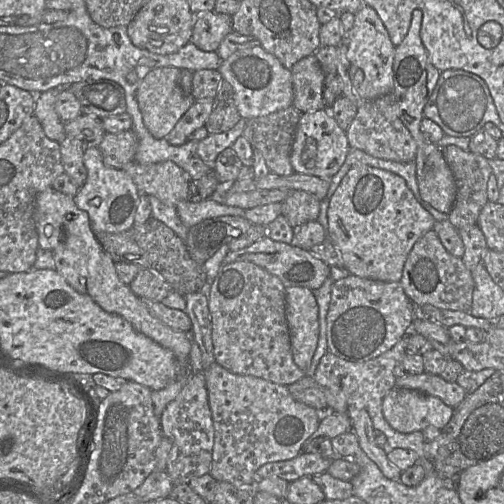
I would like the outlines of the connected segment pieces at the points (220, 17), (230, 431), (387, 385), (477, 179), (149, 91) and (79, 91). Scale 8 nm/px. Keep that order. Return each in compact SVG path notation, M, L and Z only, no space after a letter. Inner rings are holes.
M214 10L195 15L192 43L203 51L216 51L224 37L233 31L232 16Z
M217 362L204 370L214 425L210 475L236 487L251 487L256 471L264 464L290 460L303 451L306 440L317 430L323 413L296 400L285 385L234 374Z
M405 336L390 350L364 362L349 362L327 351L320 359L313 377L326 390L328 411L347 412L350 405L367 409L370 399L383 400L385 395L395 387L397 378L394 369L407 354L406 344L407 337Z
M455 145L444 147L442 153L456 183L456 198L447 219L457 230L478 225L479 214L489 201L487 183L493 173L489 161L480 154L462 150Z
M160 67L151 70L141 81L136 91L136 100L149 133L156 139L165 138L179 119L195 102L191 93L186 93L181 84L181 69Z
M85 80L67 87L79 100L82 115L103 119L126 112L124 89L112 80Z

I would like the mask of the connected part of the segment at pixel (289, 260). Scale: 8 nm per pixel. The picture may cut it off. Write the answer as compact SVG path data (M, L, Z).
M269 236L237 251L230 251L223 260L223 265L236 261L252 262L280 279L284 287L304 287L312 291L320 288L331 275L331 267L315 257L310 251L292 244L272 240Z

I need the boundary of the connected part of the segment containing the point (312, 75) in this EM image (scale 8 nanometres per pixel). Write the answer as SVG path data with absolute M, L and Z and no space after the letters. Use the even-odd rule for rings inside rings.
M315 54L299 60L291 68L293 85L292 105L300 112L314 112L325 109L323 83L325 73Z

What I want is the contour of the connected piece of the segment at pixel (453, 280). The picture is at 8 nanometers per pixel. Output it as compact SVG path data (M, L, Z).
M433 229L414 244L405 261L400 284L415 307L432 305L443 310L462 312L469 312L475 288L472 273L462 258L448 253Z

